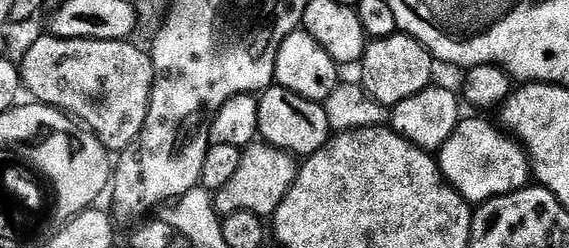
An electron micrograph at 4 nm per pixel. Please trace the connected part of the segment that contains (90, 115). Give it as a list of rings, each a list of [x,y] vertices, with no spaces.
[[[42,34],[38,41],[31,46],[31,50],[27,51],[26,57],[19,63],[19,71],[24,91],[29,91],[30,94],[33,95],[30,97],[32,97],[36,103],[48,104],[76,118],[88,131],[97,136],[99,142],[101,142],[110,153],[120,154],[125,147],[136,142],[137,136],[143,130],[143,126],[147,122],[149,99],[153,93],[153,62],[150,53],[146,51],[145,48],[144,50],[136,48],[133,42],[129,40],[65,40],[61,36]]]

